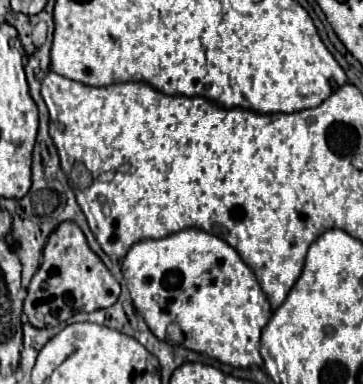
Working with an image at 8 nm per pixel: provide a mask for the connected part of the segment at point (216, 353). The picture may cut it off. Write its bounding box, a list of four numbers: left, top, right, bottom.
[122,228,272,368]

